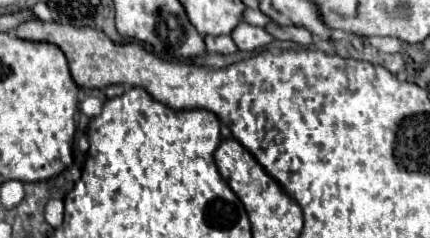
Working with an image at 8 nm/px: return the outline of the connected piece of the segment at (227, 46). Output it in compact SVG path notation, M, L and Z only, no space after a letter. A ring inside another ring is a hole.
M230 35L204 37L204 43L206 43L206 49L208 49L210 53L224 53L224 55L228 55L228 53L234 53L234 51L238 51Z

